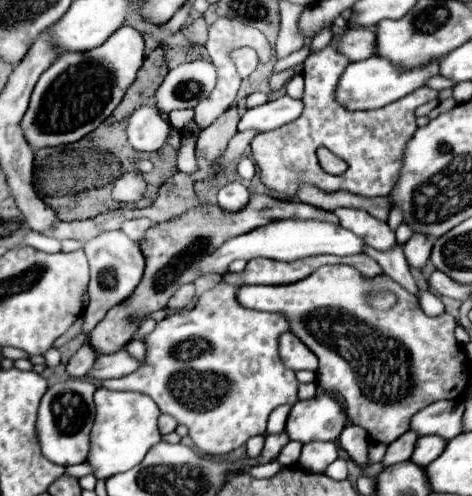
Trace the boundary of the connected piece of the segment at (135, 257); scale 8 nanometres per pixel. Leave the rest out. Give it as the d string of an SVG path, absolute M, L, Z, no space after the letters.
M122 230L102 232L100 236L86 242L84 252L90 262L90 286L88 286L90 288L90 306L84 312L86 322L82 326L82 334L88 334L106 316L106 312L112 306L124 302L134 292L134 288L142 280L146 258L140 250L140 244L132 238L128 238Z

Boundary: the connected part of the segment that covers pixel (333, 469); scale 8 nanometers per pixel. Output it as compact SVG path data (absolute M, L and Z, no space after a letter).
M338 458L328 470L326 470L326 476L330 476L330 478L336 478L336 480L345 480L348 475L347 461Z

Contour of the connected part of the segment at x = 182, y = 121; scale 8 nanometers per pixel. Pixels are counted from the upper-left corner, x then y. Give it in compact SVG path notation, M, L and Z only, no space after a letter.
M194 109L174 110L168 114L168 118L175 129L181 130L185 124L194 118Z

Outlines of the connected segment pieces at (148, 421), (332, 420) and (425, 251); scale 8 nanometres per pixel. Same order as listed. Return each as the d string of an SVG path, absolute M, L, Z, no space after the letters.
M98 388L94 392L96 420L90 432L90 466L96 478L110 478L114 474L126 472L142 462L146 452L162 440L156 420L160 416L158 406L152 398L138 392L114 392L108 388Z
M318 394L310 400L298 400L292 406L290 416L286 420L286 432L290 440L308 444L314 440L332 442L340 436L346 426L346 414L340 404L332 398L332 394Z
M414 234L406 244L404 244L404 254L410 266L414 268L422 268L428 258L430 258L430 250L434 246L434 238L426 236L426 234Z

